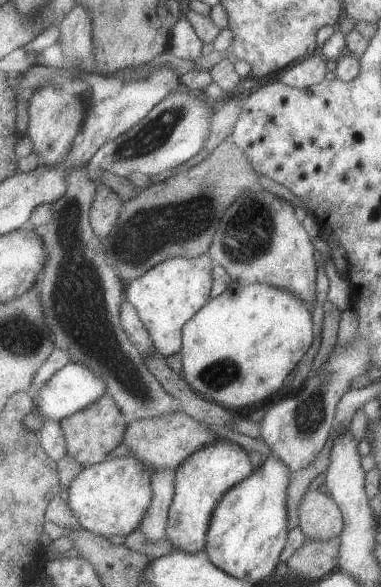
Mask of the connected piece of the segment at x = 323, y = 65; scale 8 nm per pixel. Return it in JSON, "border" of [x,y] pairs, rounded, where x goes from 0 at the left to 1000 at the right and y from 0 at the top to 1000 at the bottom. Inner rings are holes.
{"border":[[[829,90],[753,118],[738,129],[738,138],[766,148],[814,148],[843,143],[869,126],[858,123],[858,102]]]}

